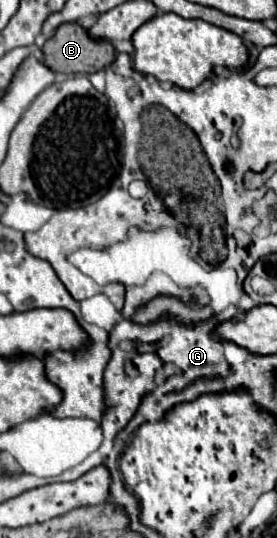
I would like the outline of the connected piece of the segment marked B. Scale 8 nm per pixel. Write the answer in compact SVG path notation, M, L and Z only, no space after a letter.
M64 23L44 45L46 65L62 73L94 73L108 67L114 59L114 45L106 39L92 39L78 23Z

